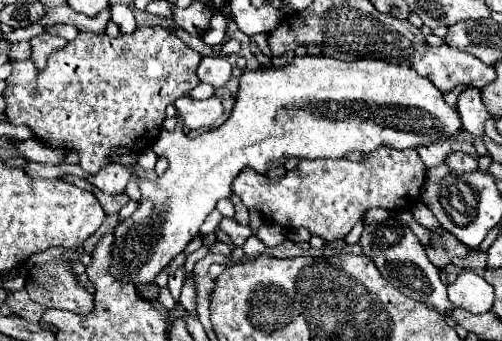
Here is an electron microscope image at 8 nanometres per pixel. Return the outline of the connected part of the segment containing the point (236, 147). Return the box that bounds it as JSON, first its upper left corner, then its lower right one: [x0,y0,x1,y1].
[24,54,464,284]

